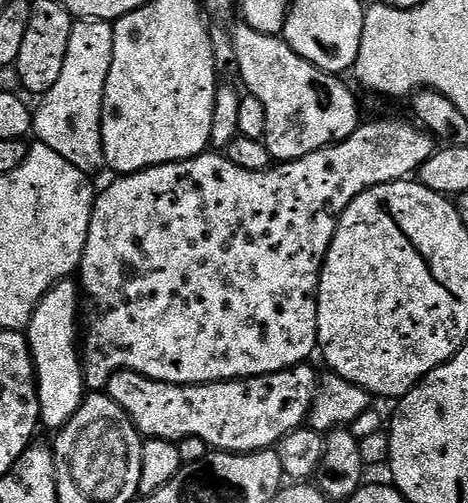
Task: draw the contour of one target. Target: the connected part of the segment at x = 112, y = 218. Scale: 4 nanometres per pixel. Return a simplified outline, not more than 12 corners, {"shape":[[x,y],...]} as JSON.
{"shape":[[432,133],[96,194],[86,390],[308,362],[337,219]]}

